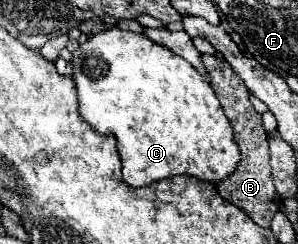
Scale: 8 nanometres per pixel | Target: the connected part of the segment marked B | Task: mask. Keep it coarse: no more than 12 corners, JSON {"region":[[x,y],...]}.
{"region":[[215,54],[201,62],[233,126],[237,170],[215,184],[269,228],[279,210],[267,134],[247,86]]}

